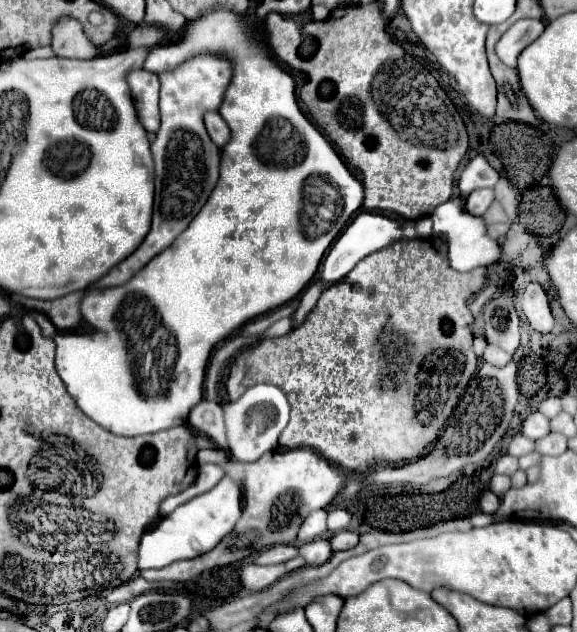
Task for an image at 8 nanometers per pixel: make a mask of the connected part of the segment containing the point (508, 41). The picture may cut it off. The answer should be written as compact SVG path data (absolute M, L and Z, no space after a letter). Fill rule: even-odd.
M521 19L521 21L517 21L499 39L499 43L495 47L497 57L509 67L517 67L519 53L527 45L531 45L543 33L543 29L545 29L545 23L541 19Z

